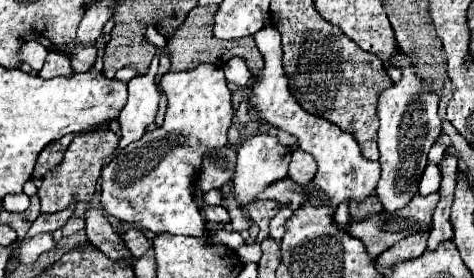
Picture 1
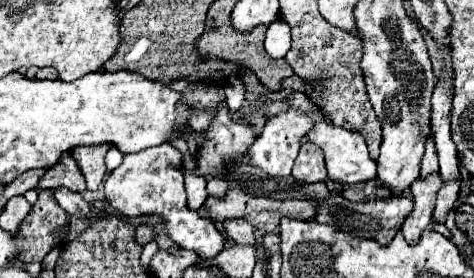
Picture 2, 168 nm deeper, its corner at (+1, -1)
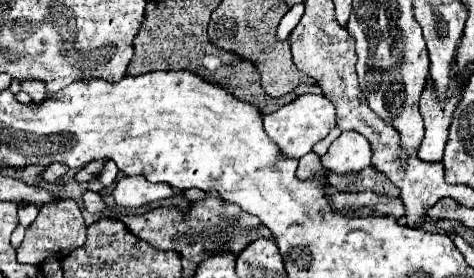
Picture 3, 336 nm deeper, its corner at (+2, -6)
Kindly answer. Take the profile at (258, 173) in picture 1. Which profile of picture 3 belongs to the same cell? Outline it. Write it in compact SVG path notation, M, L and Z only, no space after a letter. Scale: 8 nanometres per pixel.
M300 95L298 99L284 105L276 113L264 115L264 129L268 137L280 147L280 151L286 157L294 159L300 159L302 155L310 153L312 147L318 141L322 141L334 127L336 127L336 109L332 101L326 99L324 95Z

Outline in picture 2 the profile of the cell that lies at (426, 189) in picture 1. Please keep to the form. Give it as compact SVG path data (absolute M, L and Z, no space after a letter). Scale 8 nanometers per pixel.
M427 140L425 156L421 160L421 176L429 176L429 174L435 174L435 172L437 172L437 152L435 152L435 146L433 146L433 140Z

